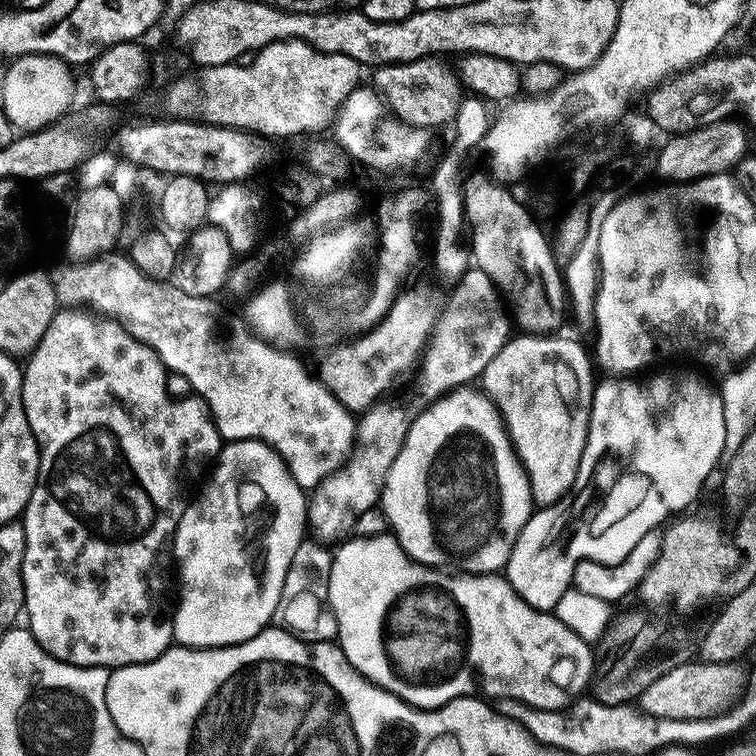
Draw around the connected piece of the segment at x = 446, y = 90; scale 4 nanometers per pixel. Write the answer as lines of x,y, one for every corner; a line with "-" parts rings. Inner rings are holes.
425,58
415,60
409,64
386,64
375,69
376,81
375,87
386,99
387,105
391,108
394,115
413,127
422,127
429,130
436,130
443,124
451,125
456,119
459,106
462,101
462,81
458,75
457,69
452,68
440,58

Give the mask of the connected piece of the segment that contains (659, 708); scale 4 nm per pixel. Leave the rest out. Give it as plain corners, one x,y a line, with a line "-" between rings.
689,662
662,674
654,686
650,686
640,695
639,707
648,715
668,719
698,720
710,719
722,715
744,696
746,681
744,672
736,662
714,664

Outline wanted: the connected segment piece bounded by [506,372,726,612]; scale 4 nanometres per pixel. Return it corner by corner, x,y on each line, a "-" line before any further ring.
656,372
653,376
646,377
645,380
636,380
640,378
604,379
608,380
602,381
601,384
599,381
592,390
592,409
590,410
590,422
588,423
588,433
586,434
586,446
582,450
582,462
578,466
578,474
572,483
572,491
560,499
564,504
598,504
598,506
594,506
588,512
588,518
582,520
582,524
578,526
580,530
572,538
570,552
562,552
562,548
558,548
560,538
556,534
550,534
550,514
542,514
539,510
533,511
531,518
526,522
526,526
522,526
506,565
506,579
510,582
512,589
527,604
534,606
539,612
552,612
559,599
566,594
569,588
573,587
572,575
578,561
593,560
599,564
620,564
630,554
630,550
634,550
634,546
638,546
638,542
642,542
642,538
646,538
646,534
657,531
673,514
680,514
688,510
683,510
683,508
688,508
695,502
696,495
704,488
704,479
715,470
716,463
719,460
721,463
724,456
726,422
722,419
722,398
720,397
719,387
715,383
713,385
707,384
696,372

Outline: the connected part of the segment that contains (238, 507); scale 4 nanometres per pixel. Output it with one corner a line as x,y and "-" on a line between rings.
233,440
225,443
214,461
212,470
212,477
205,482
204,489
196,496
196,501
193,504
191,501
185,507
176,527
176,535
170,544
170,548
176,551
177,562
180,563
180,596
178,592
172,617
172,635
177,645
186,648
225,648
227,644
241,644
254,638
263,628
269,627
280,607
286,570
290,570
290,562
294,562
294,550
298,550
298,546
305,543
308,528
309,497
305,489
301,488
300,483
290,474
288,463
280,457
280,453
274,451
271,444
264,444
261,440

